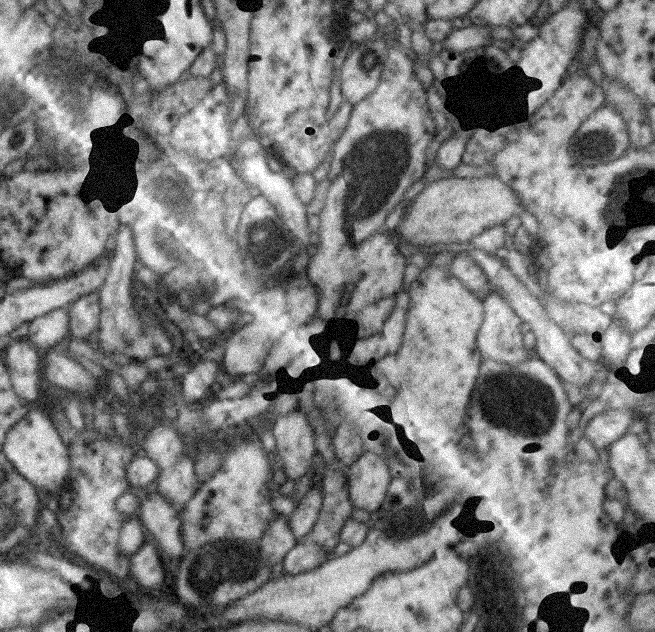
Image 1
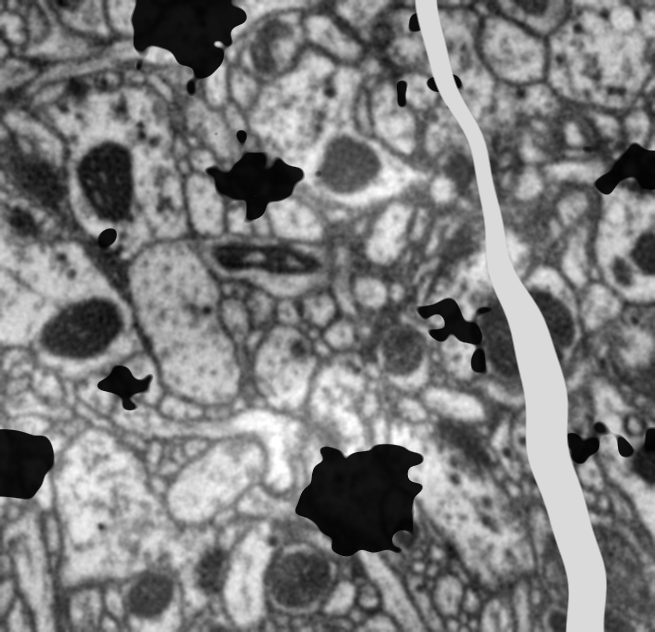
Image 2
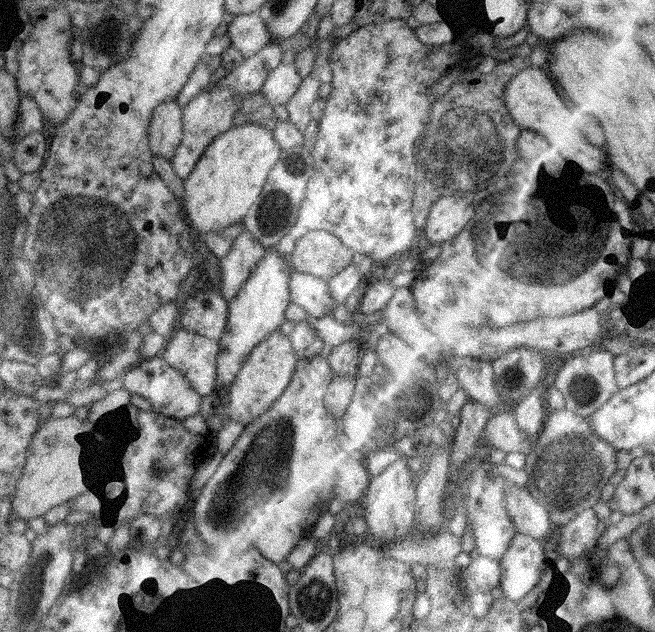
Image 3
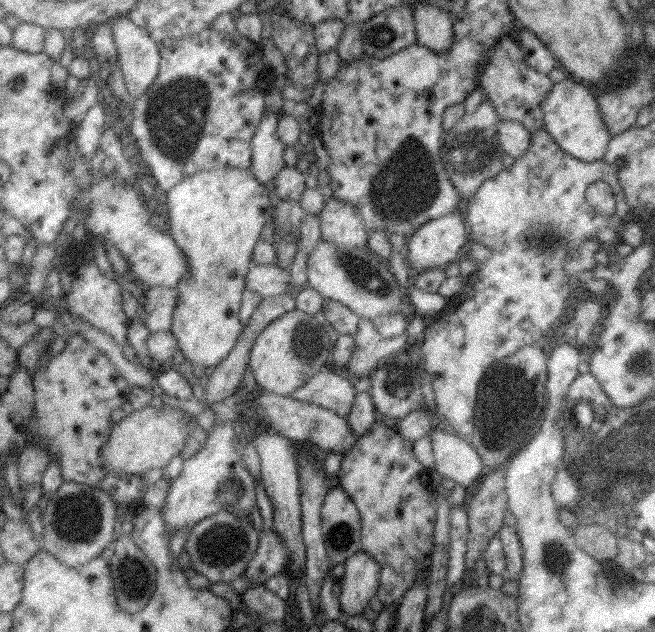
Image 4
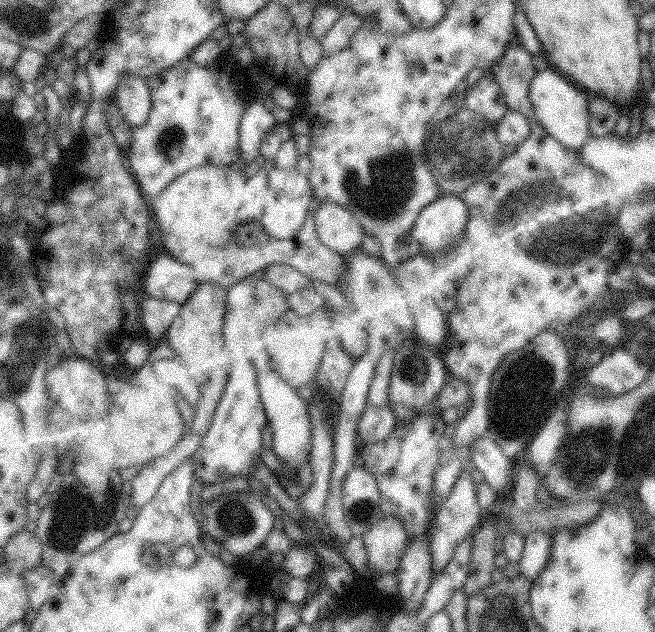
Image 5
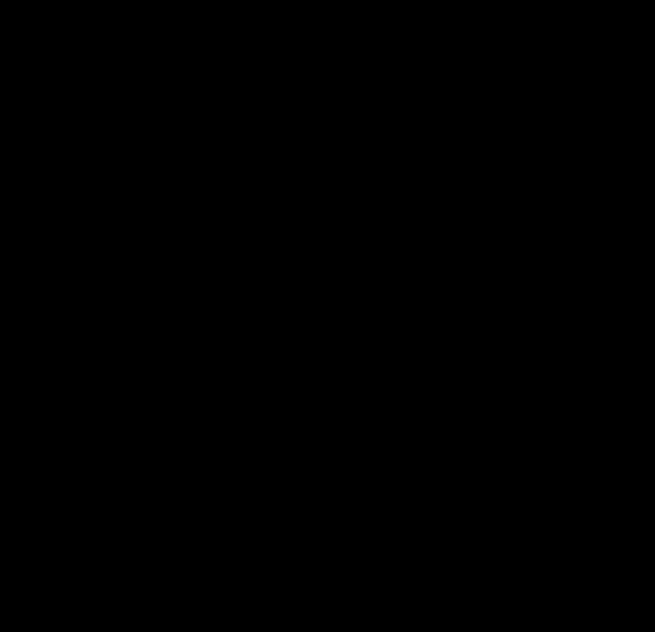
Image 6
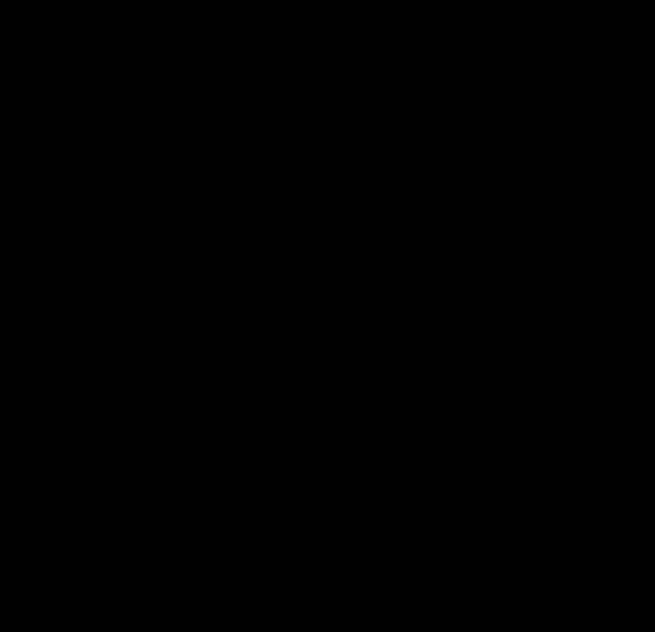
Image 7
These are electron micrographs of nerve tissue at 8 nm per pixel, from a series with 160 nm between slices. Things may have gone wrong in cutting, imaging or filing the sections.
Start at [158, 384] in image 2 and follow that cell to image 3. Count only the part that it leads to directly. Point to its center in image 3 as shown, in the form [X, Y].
[207, 313]

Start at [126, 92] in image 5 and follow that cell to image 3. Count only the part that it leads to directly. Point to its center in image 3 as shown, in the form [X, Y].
[167, 129]

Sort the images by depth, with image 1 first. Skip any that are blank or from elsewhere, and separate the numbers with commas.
1, 2, 4, 5, 3

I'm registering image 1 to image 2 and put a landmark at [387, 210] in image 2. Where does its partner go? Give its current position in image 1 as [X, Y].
[224, 393]

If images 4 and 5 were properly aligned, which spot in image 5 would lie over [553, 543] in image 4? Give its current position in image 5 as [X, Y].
[570, 527]

